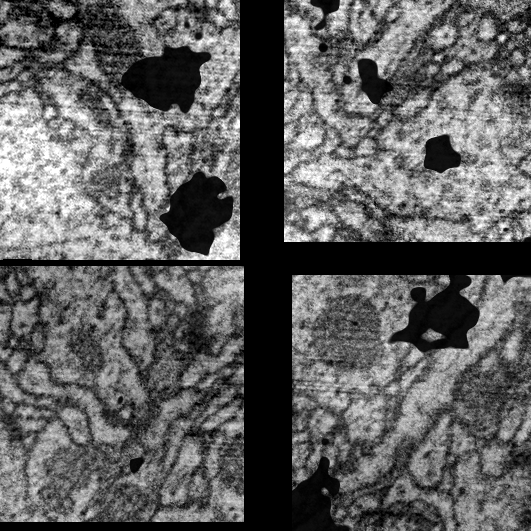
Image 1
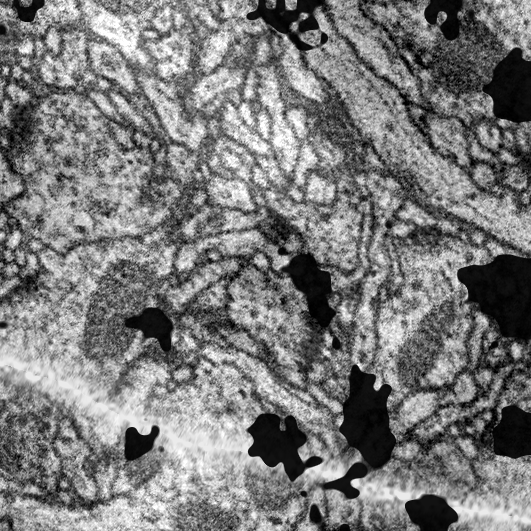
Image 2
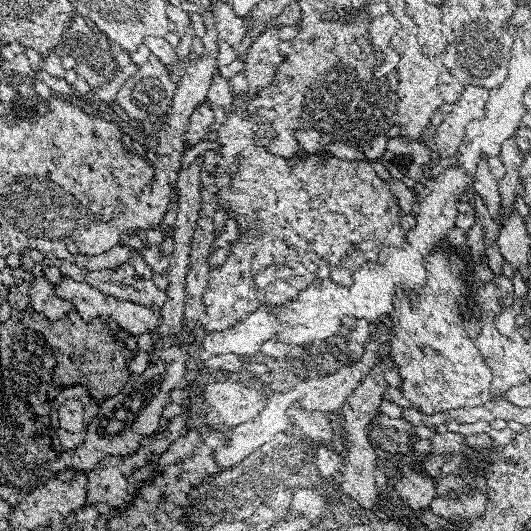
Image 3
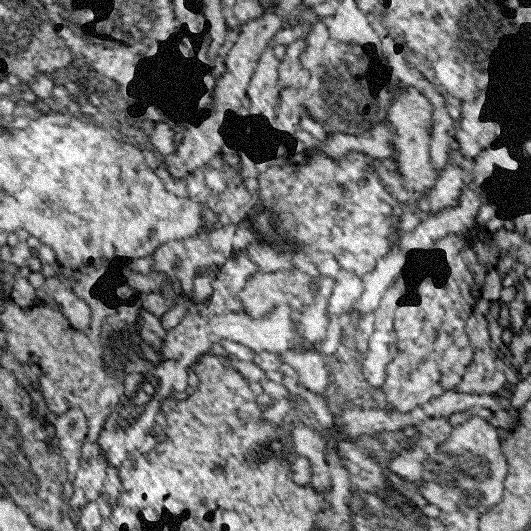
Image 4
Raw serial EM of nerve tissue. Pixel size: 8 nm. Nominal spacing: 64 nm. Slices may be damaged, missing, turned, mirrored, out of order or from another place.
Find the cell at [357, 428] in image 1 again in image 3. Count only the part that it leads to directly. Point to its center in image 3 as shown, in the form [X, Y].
[450, 134]

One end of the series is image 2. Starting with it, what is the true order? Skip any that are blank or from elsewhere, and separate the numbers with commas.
2, 1, 4, 3

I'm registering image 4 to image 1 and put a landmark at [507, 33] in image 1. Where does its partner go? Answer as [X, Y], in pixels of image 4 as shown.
[21, 86]

